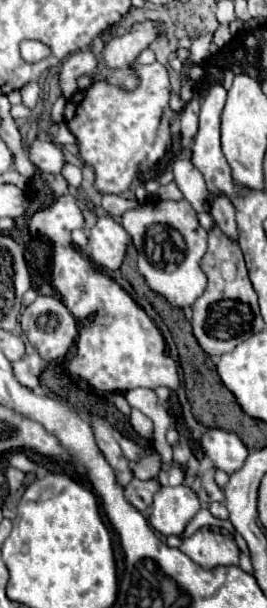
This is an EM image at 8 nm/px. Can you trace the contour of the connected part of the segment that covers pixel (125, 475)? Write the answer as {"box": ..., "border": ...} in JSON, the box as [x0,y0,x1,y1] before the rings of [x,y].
{"box":[91,416,133,487],"border":[[[92,416],[91,420],[93,431],[95,431],[95,439],[97,439],[97,445],[99,445],[101,453],[105,455],[109,465],[115,469],[119,485],[125,487],[133,479],[133,471],[129,467],[129,461],[121,453],[118,438],[121,438],[122,435],[116,429],[113,429],[113,426],[105,419]]]}

